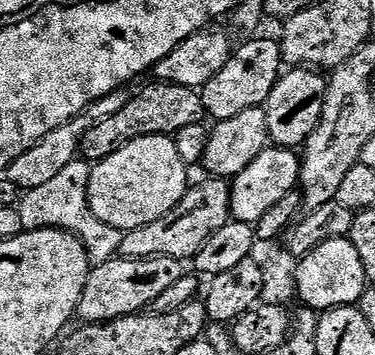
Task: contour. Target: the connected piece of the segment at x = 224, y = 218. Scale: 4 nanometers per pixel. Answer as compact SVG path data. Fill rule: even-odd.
M204 178L201 184L193 183L189 187L173 212L158 218L158 222L150 222L146 226L125 232L120 256L126 260L165 256L185 262L191 261L215 232L230 223L231 206L232 189L229 181L224 178Z

